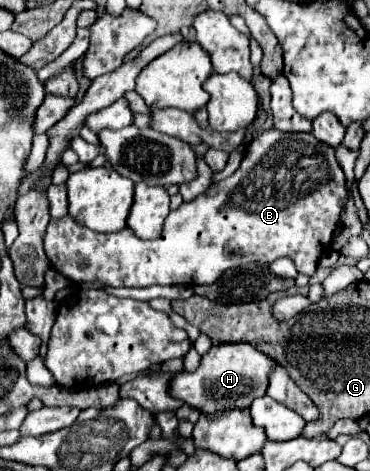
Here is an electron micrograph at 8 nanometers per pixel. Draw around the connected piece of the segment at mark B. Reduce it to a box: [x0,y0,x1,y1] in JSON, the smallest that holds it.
[43,129,345,287]

